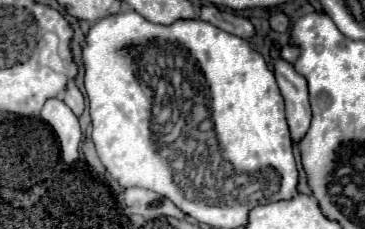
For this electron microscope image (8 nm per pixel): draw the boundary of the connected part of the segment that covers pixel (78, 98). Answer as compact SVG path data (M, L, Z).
M73 81L67 85L64 102L71 107L71 111L73 111L77 117L85 110L85 97L81 91L77 89L77 85L75 85Z

